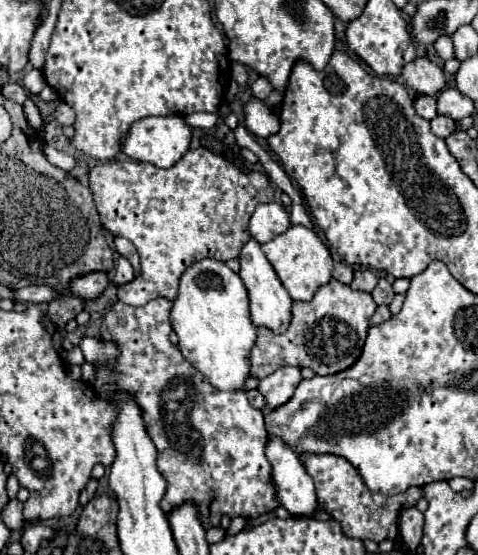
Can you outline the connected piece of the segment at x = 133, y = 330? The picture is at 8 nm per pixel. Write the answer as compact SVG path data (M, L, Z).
M164 297L152 299L150 303L146 303L146 305L142 305L142 307L132 307L132 305L126 305L126 303L122 303L122 301L118 301L118 303L112 305L112 309L104 315L104 323L102 323L102 329L100 329L100 337L118 343L118 345L120 345L120 357L118 357L118 363L116 363L116 367L114 367L116 373L110 373L110 369L102 369L102 371L96 373L94 387L96 387L98 395L100 395L102 399L106 399L112 389L126 389L126 391L132 391L132 393L136 395L136 401L138 401L138 405L140 405L142 411L144 411L146 429L148 429L148 433L150 433L150 437L152 437L152 441L154 441L154 445L156 445L156 449L158 449L158 461L156 461L156 465L158 465L160 473L168 479L168 491L166 491L166 497L164 497L162 503L160 503L166 513L170 513L172 509L176 509L176 507L180 507L180 505L184 505L184 503L194 503L202 527L204 527L204 529L210 529L210 527L220 527L220 519L222 519L224 515L228 515L228 517L238 517L238 515L242 515L242 517L246 517L246 519L256 519L256 517L260 517L260 515L264 515L264 513L274 511L280 503L278 503L278 499L276 499L276 489L274 489L274 483L272 483L272 465L268 463L268 459L266 459L266 455L264 455L264 449L266 449L266 443L268 443L268 431L266 431L266 427L264 427L264 413L262 413L260 409L254 409L254 407L248 403L248 397L246 397L244 391L232 391L232 393L230 393L230 391L218 391L216 387L212 387L212 385L206 381L206 377L204 377L200 371L196 371L196 369L184 359L184 355L180 353L180 349L170 343L170 331L172 331L170 311L172 311L172 301L170 301L170 299L164 299Z

